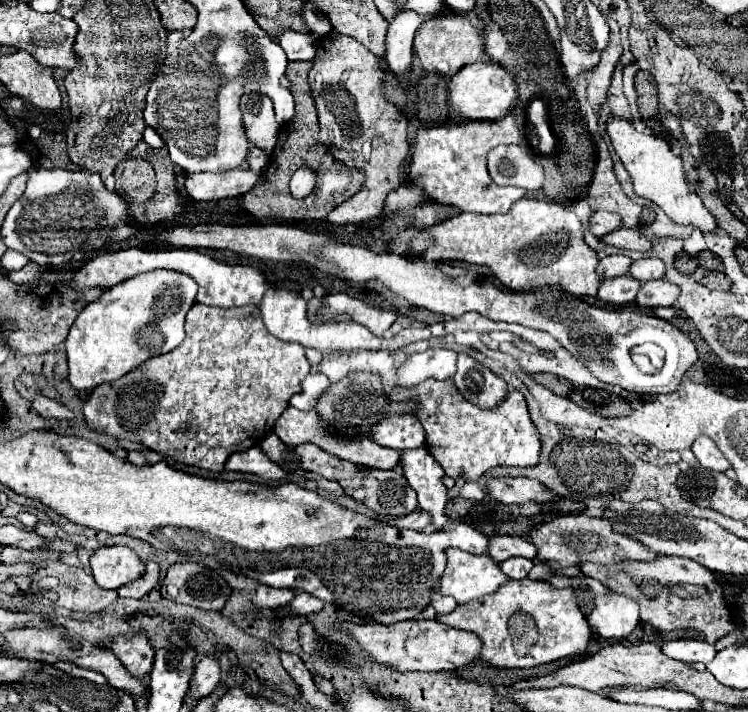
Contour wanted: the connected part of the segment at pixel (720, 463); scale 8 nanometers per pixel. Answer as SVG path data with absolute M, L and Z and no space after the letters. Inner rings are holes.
M701 435L701 437L693 443L691 451L695 453L695 457L699 459L701 467L705 467L705 469L723 471L723 473L725 473L725 471L731 467L729 461L725 459L725 455L717 449L717 445L715 445L709 437L705 437L705 435Z

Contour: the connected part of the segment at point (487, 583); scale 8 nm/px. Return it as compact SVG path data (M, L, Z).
M449 547L445 551L447 567L441 577L441 595L451 595L459 605L495 593L509 581L489 555L473 555Z

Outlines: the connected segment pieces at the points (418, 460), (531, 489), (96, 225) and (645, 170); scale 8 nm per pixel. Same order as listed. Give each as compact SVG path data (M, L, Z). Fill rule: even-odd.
M425 447L403 451L401 463L409 485L417 491L421 509L431 515L431 523L437 531L443 529L447 523L447 515L443 511L447 503L447 487L443 485L445 471Z
M499 477L489 481L489 495L505 505L523 503L551 503L555 493L539 481L525 477Z
M29 169L29 181L23 197L9 209L1 227L1 239L9 249L27 255L43 267L69 263L75 251L83 247L101 247L107 237L95 237L97 231L111 227L117 219L129 219L129 203L109 193L97 173L65 169Z
M619 117L609 119L607 131L609 131L615 153L621 157L625 169L631 175L637 195L657 203L679 225L691 225L691 227L701 229L703 233L717 231L717 221L711 217L701 197L695 191L691 191L687 185L681 157L677 157L663 139L647 135L647 133L637 133L629 121L619 119Z

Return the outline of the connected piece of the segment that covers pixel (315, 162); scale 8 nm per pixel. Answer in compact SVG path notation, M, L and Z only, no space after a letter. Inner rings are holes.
M291 61L287 67L287 77L291 83L291 93L295 97L295 115L281 127L281 139L277 141L277 149L269 157L269 165L265 169L265 177L261 175L255 187L243 195L243 209L249 211L255 219L277 219L277 221L317 221L327 217L331 209L353 197L363 185L363 173L359 169L349 169L337 163L321 145L317 143L317 109L311 97L307 73L311 69L311 61ZM299 167L311 167L317 175L317 183L313 191L305 199L295 199L289 191L289 179Z

